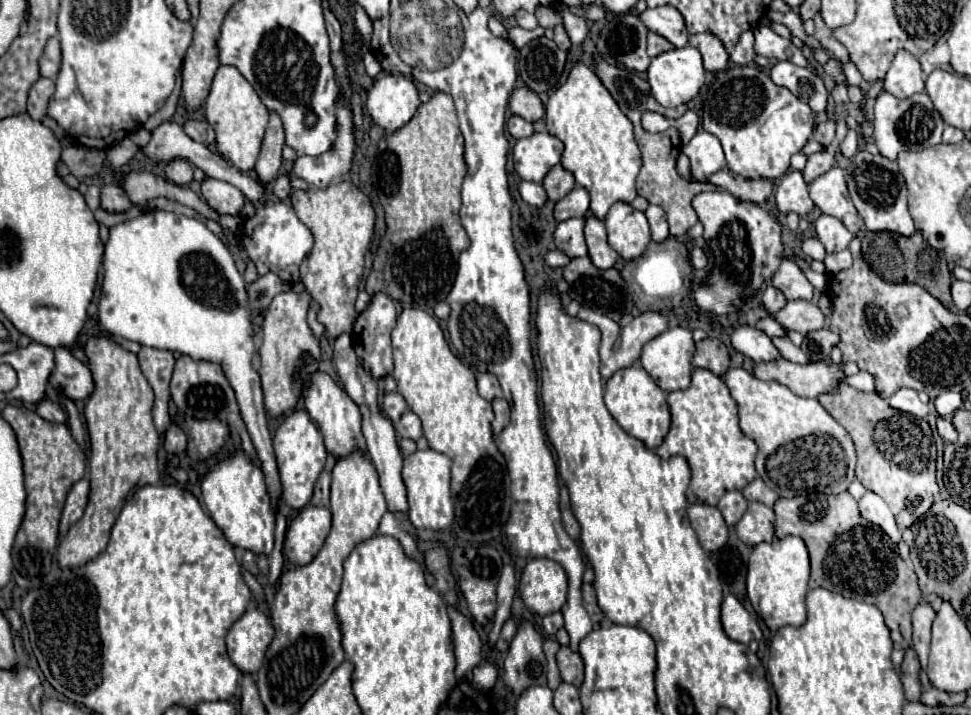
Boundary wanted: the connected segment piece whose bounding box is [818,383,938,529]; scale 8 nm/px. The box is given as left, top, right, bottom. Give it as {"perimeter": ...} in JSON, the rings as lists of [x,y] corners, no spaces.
{"perimeter":[[[846,383],[838,387],[834,395],[826,393],[820,395],[818,401],[824,405],[824,409],[850,433],[854,445],[856,445],[856,455],[858,455],[858,465],[856,465],[856,479],[876,495],[880,495],[888,507],[892,509],[896,523],[900,529],[910,527],[918,517],[922,517],[934,503],[934,495],[938,493],[938,483],[936,483],[936,465],[930,455],[932,447],[932,431],[926,419],[914,417],[910,413],[892,409],[878,393],[864,393],[858,391]]]}

